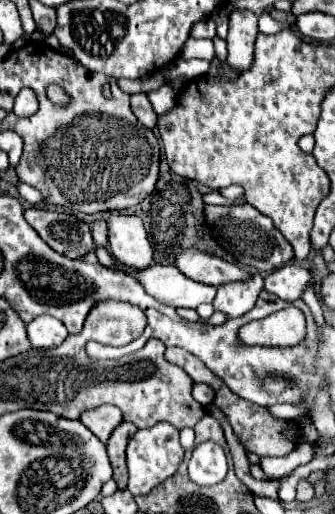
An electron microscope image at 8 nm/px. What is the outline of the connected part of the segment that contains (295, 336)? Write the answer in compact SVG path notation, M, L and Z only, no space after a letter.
M286 307L260 321L252 321L240 329L240 341L248 345L288 347L300 343L306 335L304 313L296 307Z

